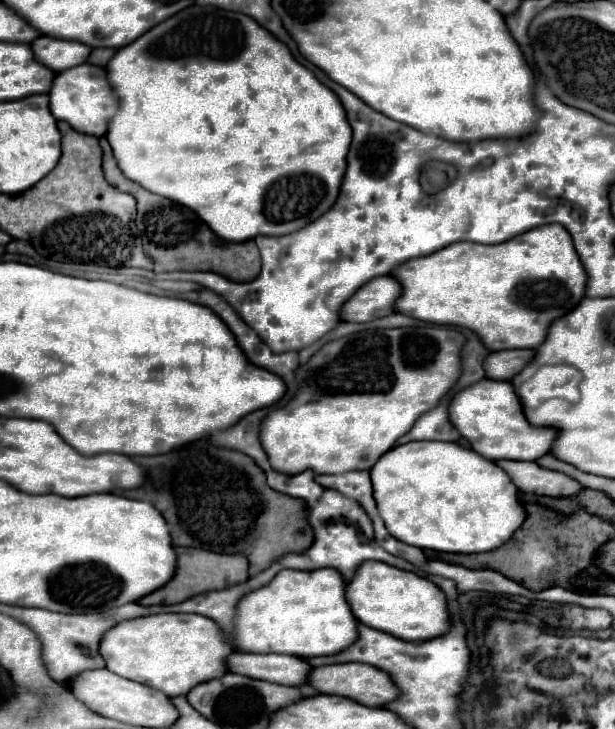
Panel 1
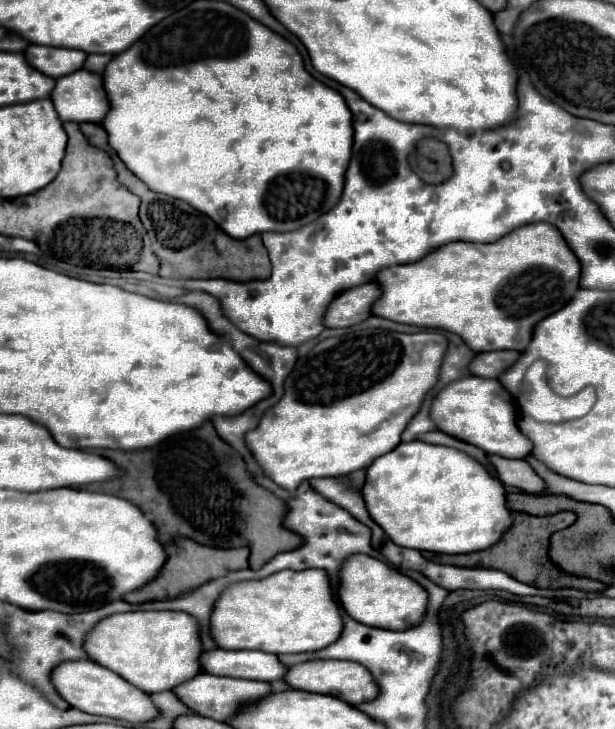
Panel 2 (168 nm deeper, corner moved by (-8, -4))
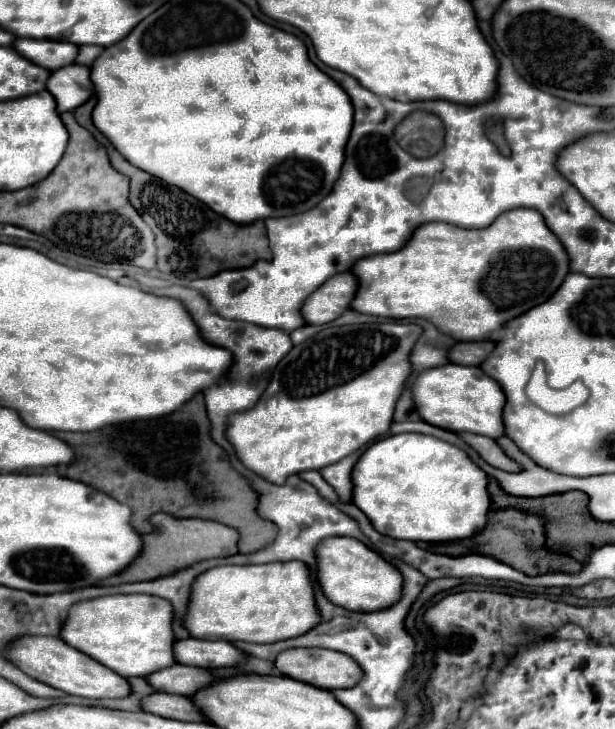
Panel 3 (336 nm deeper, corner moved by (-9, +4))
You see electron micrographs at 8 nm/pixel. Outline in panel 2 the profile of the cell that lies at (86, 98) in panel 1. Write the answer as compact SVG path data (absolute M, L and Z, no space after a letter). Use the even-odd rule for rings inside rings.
M86 69L56 79L52 103L62 121L74 123L100 125L110 111L106 91L102 89L102 75Z

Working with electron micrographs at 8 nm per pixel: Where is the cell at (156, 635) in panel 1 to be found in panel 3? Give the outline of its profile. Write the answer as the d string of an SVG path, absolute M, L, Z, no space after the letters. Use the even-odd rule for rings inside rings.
M109 595L71 605L63 625L61 639L77 651L89 655L121 677L147 677L153 671L169 667L173 659L173 609L169 601L153 595Z

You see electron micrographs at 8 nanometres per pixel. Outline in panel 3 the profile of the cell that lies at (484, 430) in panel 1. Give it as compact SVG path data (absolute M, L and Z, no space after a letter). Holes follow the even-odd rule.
M455 363L439 365L419 373L413 383L413 403L423 421L449 429L449 431L469 431L497 439L505 435L503 429L503 405L505 395L497 381L487 377L479 367L463 367Z

